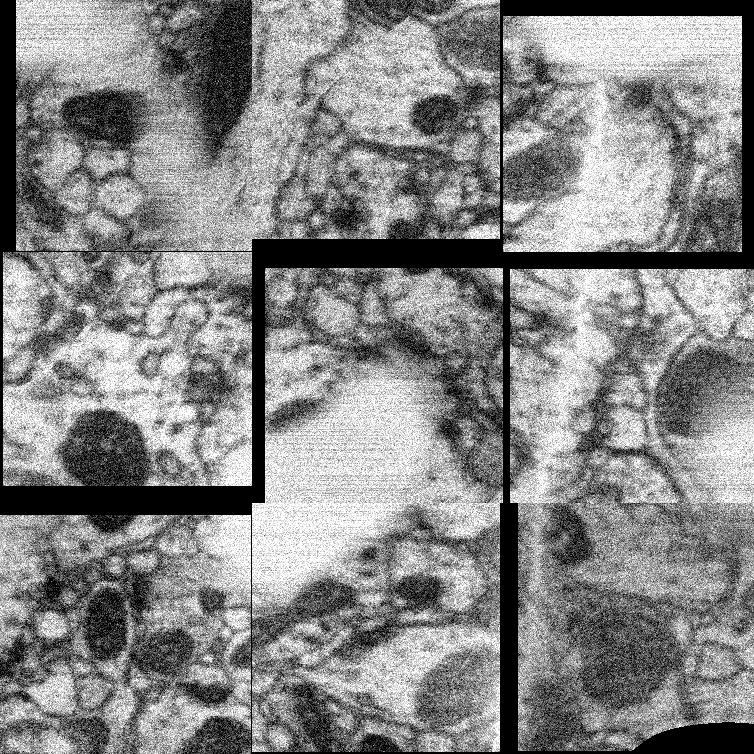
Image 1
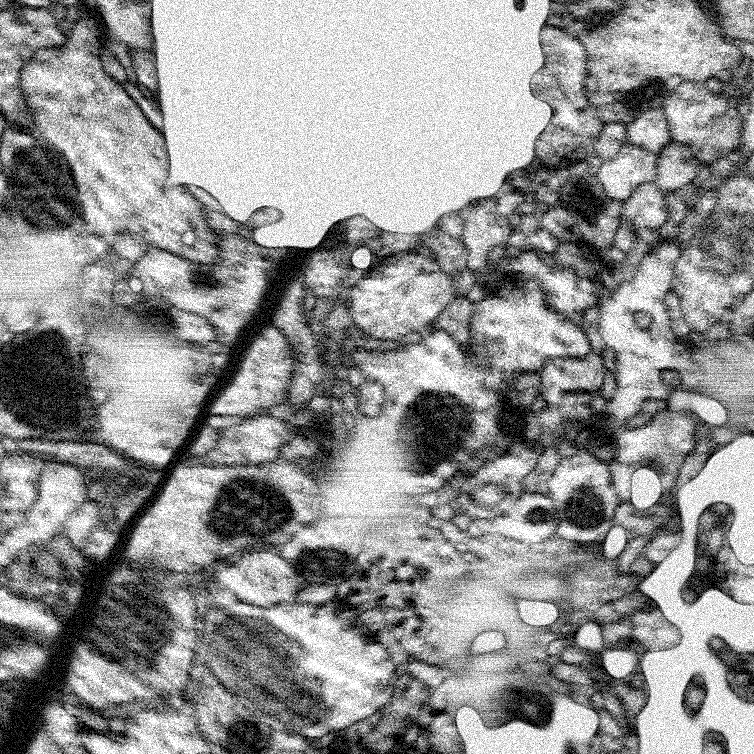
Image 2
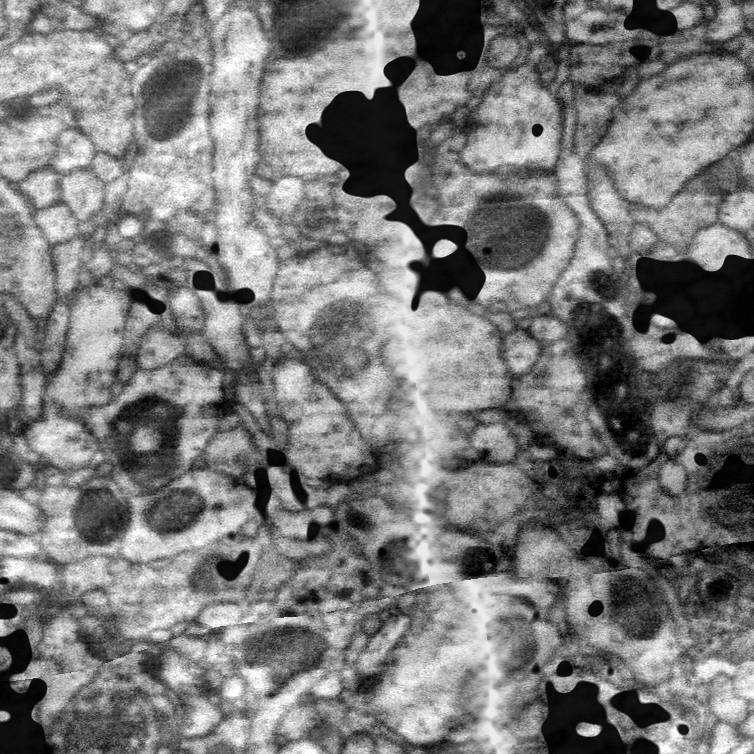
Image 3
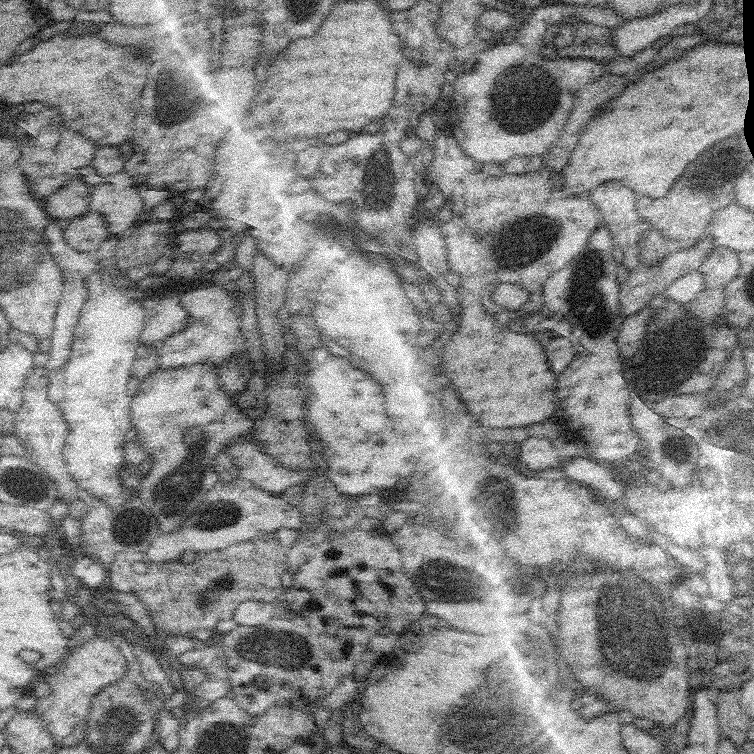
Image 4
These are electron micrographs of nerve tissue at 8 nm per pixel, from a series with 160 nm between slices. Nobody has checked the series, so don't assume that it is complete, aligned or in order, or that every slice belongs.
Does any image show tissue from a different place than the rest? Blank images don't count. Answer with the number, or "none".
none

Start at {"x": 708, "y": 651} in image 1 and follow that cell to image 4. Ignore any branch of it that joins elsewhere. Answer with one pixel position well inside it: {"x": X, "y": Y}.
{"x": 734, "y": 723}

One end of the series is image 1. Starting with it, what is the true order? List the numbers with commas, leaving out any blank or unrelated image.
1, 2, 4, 3

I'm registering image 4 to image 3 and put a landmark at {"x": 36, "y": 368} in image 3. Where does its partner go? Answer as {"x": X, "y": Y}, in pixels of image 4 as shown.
{"x": 48, "y": 379}

